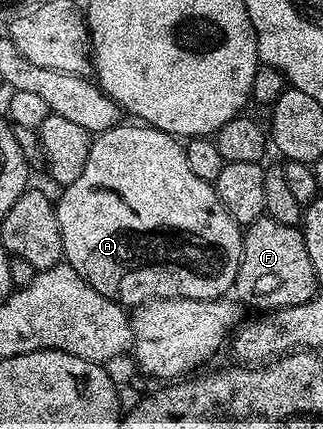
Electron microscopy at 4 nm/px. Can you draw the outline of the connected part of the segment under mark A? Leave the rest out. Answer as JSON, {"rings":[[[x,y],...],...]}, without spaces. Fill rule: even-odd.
{"rings":[[[120,125],[98,132],[91,140],[89,157],[85,161],[85,169],[81,169],[81,177],[62,188],[63,196],[57,199],[55,212],[57,225],[61,229],[63,259],[73,269],[77,269],[80,277],[89,285],[93,285],[97,293],[115,300],[127,309],[142,307],[153,299],[218,299],[226,296],[234,288],[239,266],[243,263],[243,231],[240,224],[227,212],[225,205],[221,205],[214,186],[201,181],[201,177],[195,176],[189,169],[189,161],[185,161],[183,152],[184,144],[176,136],[156,127],[135,126],[139,127]]]}

